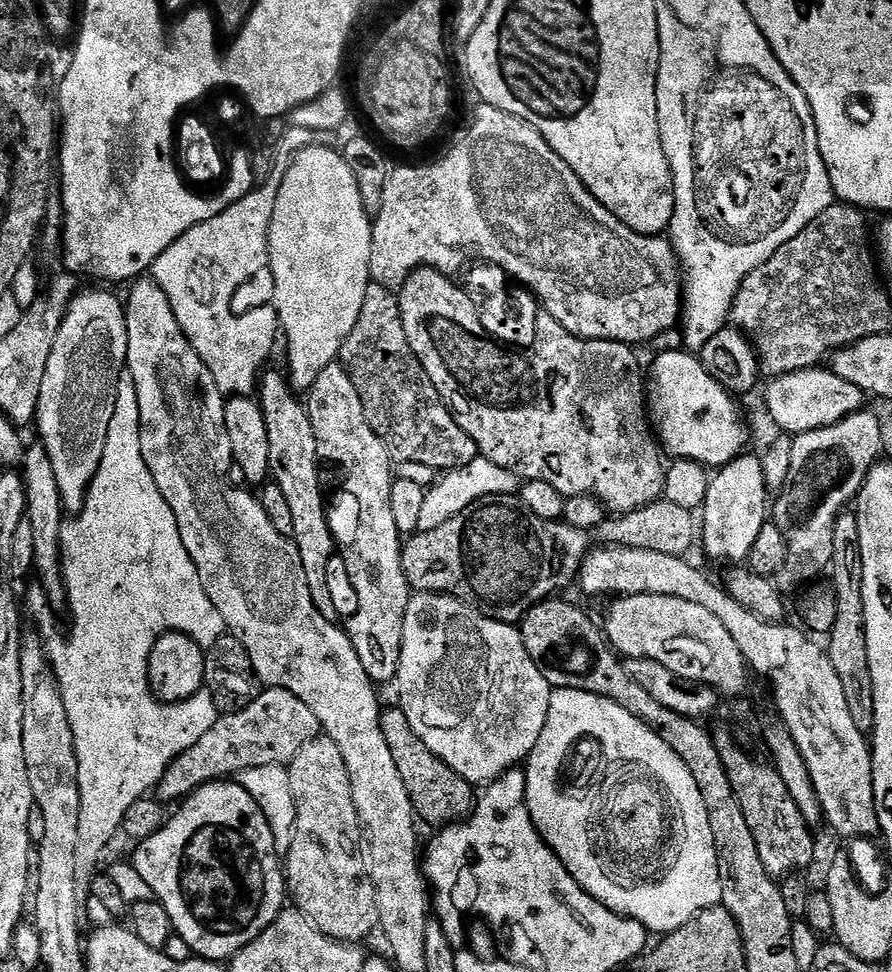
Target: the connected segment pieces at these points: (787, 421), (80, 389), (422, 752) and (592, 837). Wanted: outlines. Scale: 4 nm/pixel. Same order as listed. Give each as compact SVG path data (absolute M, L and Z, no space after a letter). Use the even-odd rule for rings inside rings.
M813 366L799 368L796 372L783 372L780 376L771 377L767 381L768 393L764 400L768 403L768 412L784 434L803 434L815 428L823 428L827 424L859 411L866 400L866 393L858 386L846 382L846 378L838 378L827 367Z
M77 291L68 303L64 321L54 338L54 350L50 350L50 358L44 363L46 378L42 378L34 428L40 431L39 443L44 445L50 466L54 466L54 478L58 478L58 490L65 509L72 514L84 509L88 487L98 474L106 450L106 434L110 434L110 422L114 418L120 377L126 372L128 331L124 310L121 297L119 300L112 292Z
M398 706L385 707L380 713L382 730L389 742L390 752L397 763L398 772L405 782L412 799L413 809L421 821L435 826L447 826L460 821L471 813L474 807L474 788L463 780L450 766L446 766L414 734L406 714Z
M557 688L550 698L550 714L546 718L546 726L534 746L534 750L529 754L526 766L529 769L528 797L530 797L530 807L536 813L535 821L540 824L540 828L550 838L568 834L568 864L567 869L576 873L576 877L585 884L585 887L594 891L596 896L610 896L612 898L611 907L617 909L620 914L626 914L642 926L648 928L652 934L667 934L686 926L690 918L694 918L702 910L717 907L722 901L722 886L718 875L718 854L716 853L716 843L714 834L710 830L710 814L706 814L706 802L702 802L702 790L698 790L698 782L694 782L694 774L690 774L690 766L670 750L667 742L654 731L645 720L638 719L630 710L618 706L616 700L608 696L599 696L593 692L583 692L573 688ZM612 864L612 876L606 878L604 872L608 872L608 866Z

